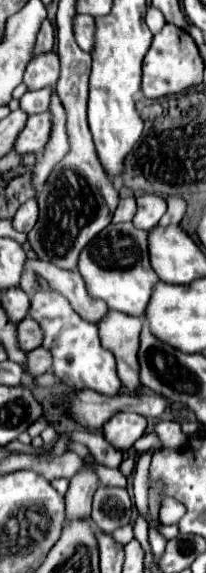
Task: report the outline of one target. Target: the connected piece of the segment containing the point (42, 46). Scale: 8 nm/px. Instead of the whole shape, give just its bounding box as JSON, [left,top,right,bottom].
[36,19,54,55]

